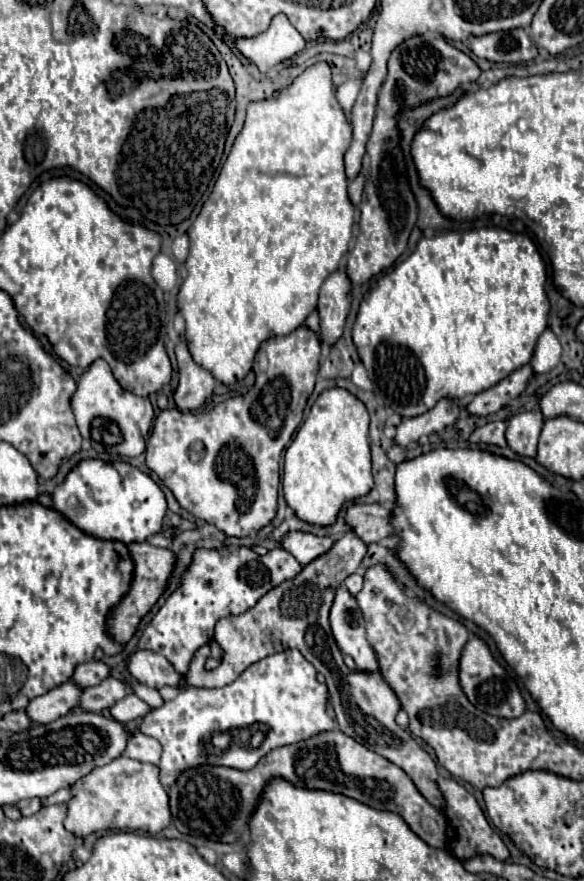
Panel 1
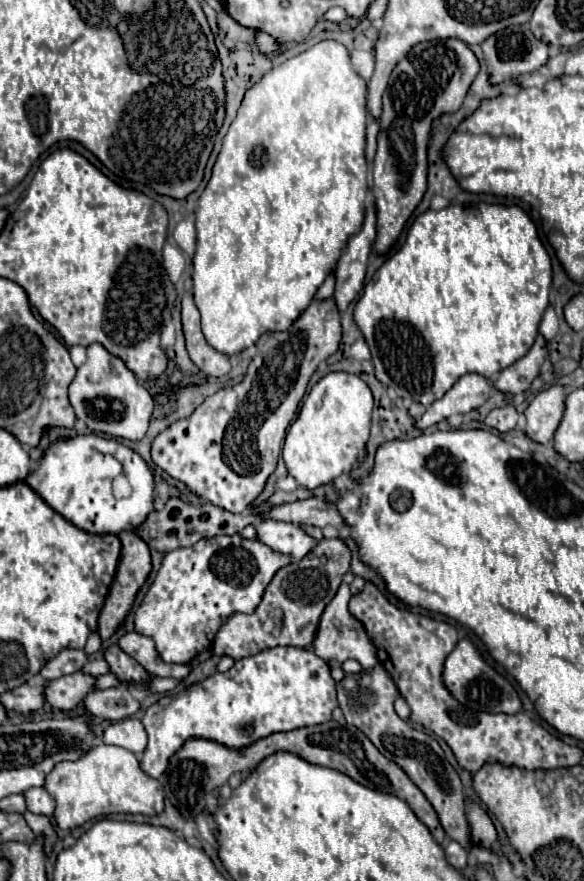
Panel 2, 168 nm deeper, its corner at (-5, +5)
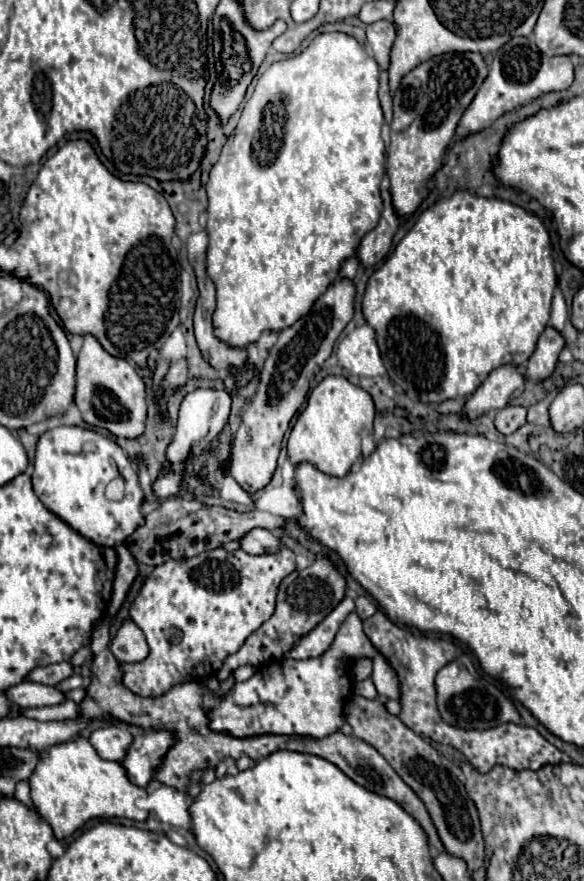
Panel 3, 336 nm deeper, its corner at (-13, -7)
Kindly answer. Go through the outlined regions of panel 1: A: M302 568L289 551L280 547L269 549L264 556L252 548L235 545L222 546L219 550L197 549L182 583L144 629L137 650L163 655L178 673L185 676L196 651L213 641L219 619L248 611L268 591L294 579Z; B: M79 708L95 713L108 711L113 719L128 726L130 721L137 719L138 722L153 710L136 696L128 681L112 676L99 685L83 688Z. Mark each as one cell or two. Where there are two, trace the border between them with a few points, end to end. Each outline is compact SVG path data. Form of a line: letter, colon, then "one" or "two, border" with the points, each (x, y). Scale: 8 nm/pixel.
A: one
B: two, border (134, 694), (124, 696), (108, 711)

